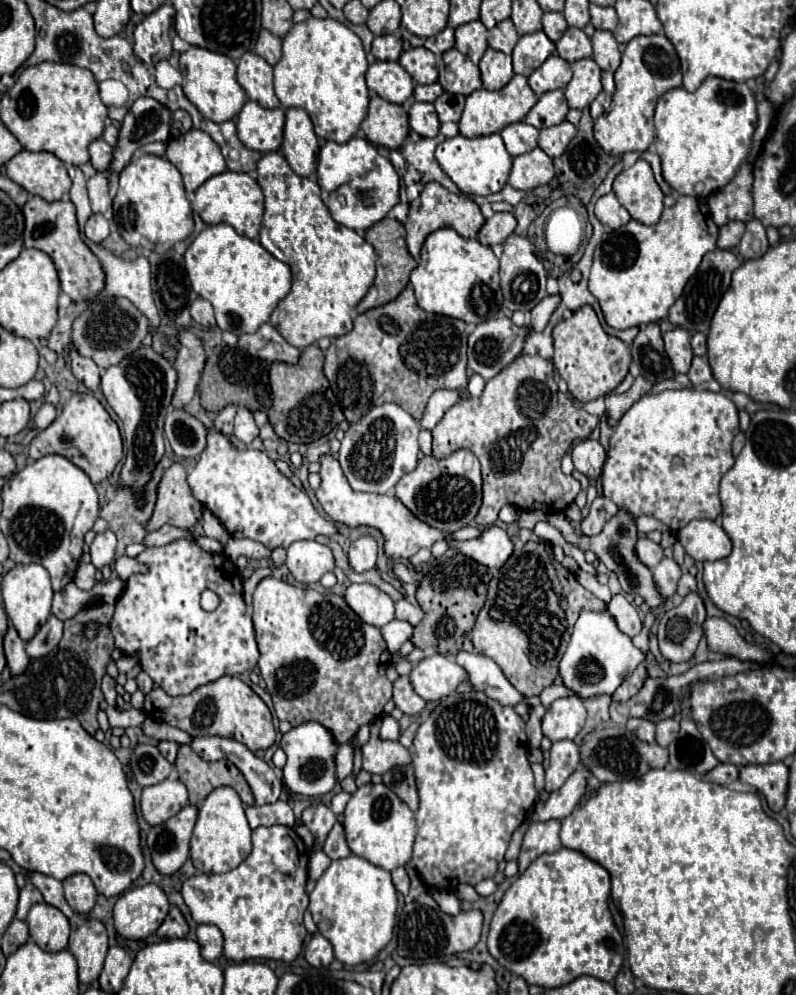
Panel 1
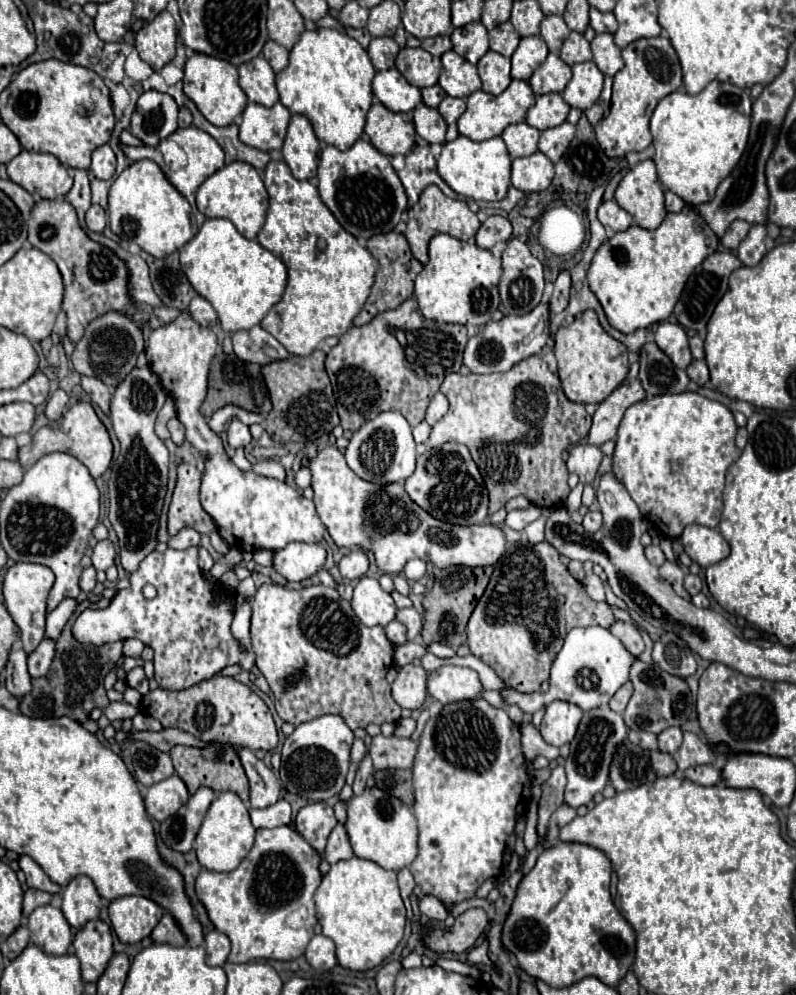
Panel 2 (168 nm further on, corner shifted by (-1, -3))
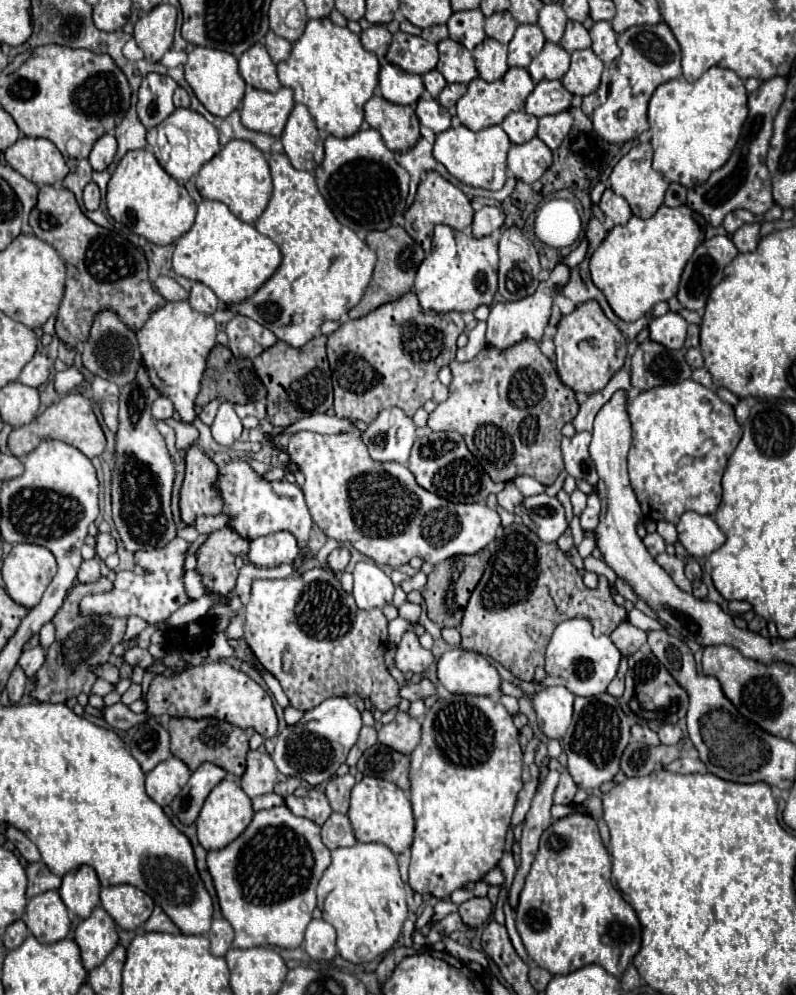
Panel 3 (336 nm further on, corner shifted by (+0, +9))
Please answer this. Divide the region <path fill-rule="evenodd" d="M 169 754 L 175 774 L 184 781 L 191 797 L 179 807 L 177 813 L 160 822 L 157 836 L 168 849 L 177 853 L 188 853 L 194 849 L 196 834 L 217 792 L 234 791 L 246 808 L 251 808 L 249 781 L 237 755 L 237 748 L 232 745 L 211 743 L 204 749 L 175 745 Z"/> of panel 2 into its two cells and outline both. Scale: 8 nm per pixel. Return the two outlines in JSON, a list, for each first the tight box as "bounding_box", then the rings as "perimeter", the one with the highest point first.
[{"bounding_box":[169,743,251,808],"perimeter":[[[211,743],[204,749],[175,745],[169,754],[175,774],[184,781],[189,795],[194,795],[200,787],[210,788],[215,793],[234,791],[240,796],[246,808],[251,808],[249,781],[237,755],[237,748],[222,743]]]},{"bounding_box":[157,787,215,853],"perimeter":[[[200,787],[179,807],[177,813],[160,822],[160,832],[157,836],[168,849],[177,853],[188,853],[194,849],[196,834],[215,794],[210,788]]]}]

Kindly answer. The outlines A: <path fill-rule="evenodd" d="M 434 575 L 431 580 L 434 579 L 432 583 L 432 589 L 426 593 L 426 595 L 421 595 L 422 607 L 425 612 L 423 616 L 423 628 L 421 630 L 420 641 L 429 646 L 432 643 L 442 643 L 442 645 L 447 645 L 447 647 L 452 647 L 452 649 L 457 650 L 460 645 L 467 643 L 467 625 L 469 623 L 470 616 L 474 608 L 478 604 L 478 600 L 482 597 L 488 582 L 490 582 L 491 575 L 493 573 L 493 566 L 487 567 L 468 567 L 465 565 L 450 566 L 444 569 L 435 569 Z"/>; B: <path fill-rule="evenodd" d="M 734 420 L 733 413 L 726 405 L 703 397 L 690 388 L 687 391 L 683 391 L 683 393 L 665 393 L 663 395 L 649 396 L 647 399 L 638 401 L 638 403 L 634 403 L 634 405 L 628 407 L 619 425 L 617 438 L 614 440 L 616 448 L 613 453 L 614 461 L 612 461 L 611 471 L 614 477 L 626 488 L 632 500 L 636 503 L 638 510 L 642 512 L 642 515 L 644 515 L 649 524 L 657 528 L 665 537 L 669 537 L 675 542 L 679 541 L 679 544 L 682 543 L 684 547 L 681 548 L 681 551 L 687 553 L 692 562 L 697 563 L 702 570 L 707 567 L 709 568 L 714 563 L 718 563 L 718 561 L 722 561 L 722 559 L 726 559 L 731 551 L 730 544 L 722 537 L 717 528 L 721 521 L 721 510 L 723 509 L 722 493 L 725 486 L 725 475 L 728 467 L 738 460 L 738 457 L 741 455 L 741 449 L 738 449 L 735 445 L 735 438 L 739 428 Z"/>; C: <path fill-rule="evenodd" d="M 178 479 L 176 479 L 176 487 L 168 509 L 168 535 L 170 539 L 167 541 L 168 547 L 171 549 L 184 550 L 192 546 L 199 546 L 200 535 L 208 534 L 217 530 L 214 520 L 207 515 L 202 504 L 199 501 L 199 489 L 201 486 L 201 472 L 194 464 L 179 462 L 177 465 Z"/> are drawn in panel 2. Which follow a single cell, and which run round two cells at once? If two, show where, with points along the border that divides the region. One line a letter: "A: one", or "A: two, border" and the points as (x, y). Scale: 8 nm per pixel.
A: one
B: two, border (716, 528), (704, 524), (691, 523), (681, 532), (679, 541)
C: two, border (201, 533), (189, 526), (184, 526), (170, 536)

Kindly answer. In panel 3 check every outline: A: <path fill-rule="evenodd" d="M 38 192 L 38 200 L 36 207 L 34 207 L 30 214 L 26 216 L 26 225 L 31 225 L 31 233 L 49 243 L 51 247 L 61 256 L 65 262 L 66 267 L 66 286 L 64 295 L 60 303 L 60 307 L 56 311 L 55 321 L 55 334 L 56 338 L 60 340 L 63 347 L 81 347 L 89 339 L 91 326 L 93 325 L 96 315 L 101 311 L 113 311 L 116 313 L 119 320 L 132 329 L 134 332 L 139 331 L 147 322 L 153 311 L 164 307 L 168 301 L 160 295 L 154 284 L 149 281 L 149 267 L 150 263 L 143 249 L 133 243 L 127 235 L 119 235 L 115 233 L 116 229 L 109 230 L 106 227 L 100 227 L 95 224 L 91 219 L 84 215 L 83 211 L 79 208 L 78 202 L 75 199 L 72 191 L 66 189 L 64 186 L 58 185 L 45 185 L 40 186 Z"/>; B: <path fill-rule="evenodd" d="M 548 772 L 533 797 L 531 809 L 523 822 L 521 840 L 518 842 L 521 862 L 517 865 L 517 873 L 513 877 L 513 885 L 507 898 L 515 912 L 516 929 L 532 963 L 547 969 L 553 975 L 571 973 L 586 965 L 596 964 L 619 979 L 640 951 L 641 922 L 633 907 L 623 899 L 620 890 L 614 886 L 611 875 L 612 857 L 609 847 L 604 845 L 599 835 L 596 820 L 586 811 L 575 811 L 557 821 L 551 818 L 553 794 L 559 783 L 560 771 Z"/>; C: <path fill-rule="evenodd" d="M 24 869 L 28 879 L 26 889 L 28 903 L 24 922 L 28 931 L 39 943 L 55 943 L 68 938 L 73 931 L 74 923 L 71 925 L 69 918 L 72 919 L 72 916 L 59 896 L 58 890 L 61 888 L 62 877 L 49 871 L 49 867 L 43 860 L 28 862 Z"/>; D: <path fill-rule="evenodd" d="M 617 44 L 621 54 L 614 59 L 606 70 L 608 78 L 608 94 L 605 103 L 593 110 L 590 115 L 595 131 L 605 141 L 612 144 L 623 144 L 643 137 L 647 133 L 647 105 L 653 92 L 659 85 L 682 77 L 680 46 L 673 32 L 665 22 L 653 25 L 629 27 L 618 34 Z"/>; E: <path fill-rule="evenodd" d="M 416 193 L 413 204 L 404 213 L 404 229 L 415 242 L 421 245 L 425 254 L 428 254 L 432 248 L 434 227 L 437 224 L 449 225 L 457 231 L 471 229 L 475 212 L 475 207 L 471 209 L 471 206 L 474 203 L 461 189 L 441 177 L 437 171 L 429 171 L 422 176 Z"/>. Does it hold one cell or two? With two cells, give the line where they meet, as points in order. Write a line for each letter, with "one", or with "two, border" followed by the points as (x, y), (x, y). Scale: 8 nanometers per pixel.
A: one
B: two, border (553, 821), (540, 835), (537, 851), (524, 879), (515, 911)
C: two, border (57, 890), (47, 890), (35, 894), (28, 899)
D: one
E: one

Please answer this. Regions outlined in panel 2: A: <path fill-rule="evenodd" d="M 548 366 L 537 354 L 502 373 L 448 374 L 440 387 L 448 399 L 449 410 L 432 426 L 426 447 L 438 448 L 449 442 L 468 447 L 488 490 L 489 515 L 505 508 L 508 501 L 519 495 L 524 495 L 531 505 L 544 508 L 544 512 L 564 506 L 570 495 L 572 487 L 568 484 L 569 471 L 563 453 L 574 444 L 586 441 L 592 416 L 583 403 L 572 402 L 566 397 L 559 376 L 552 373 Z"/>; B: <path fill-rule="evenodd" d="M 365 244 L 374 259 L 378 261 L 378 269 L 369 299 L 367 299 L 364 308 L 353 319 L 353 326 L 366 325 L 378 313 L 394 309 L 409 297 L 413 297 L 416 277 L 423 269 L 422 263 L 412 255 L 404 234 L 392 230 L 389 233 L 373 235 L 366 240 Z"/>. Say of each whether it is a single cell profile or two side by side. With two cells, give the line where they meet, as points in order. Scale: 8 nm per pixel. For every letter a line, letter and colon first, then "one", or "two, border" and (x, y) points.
A: one
B: one

